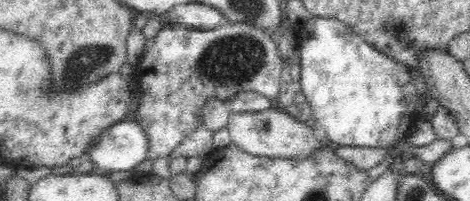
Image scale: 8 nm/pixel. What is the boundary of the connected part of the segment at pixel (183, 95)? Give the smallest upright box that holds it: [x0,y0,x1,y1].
[130,20,285,179]

